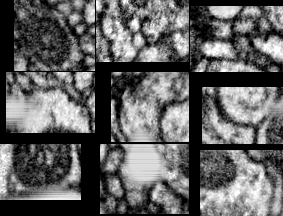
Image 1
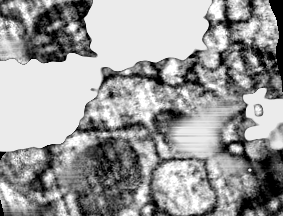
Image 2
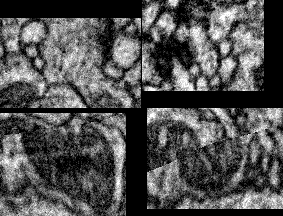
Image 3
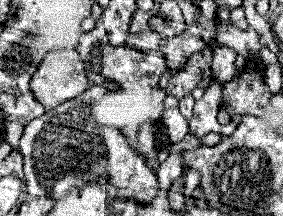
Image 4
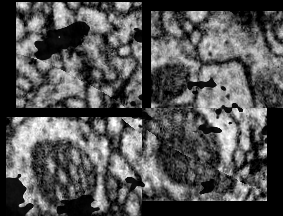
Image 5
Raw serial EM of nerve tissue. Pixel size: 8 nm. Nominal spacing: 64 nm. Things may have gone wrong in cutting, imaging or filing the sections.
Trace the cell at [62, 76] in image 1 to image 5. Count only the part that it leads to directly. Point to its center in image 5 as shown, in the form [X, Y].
[66, 81]

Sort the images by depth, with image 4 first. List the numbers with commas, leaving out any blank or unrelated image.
4, 3, 5, 2, 1

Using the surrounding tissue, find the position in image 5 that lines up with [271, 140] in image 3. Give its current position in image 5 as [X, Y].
[121, 169]

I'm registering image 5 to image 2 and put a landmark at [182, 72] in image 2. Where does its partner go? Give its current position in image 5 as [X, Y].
[122, 55]

